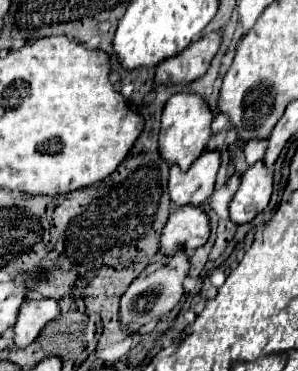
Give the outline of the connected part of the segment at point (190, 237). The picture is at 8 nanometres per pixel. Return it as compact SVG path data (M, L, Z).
M185 205L171 211L161 235L161 253L169 255L181 249L197 249L209 239L209 215L197 205Z

